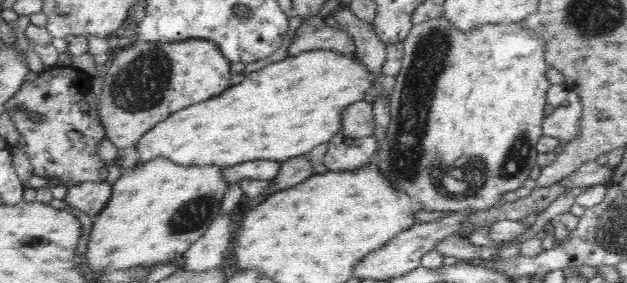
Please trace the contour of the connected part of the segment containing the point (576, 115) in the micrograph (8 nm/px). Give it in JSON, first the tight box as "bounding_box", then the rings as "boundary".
{"bounding_box":[542,91,582,143],"boundary":[[[570,91],[566,100],[556,107],[550,116],[545,116],[542,131],[547,137],[567,143],[578,136],[580,120],[582,120],[580,96],[576,92]]]}

